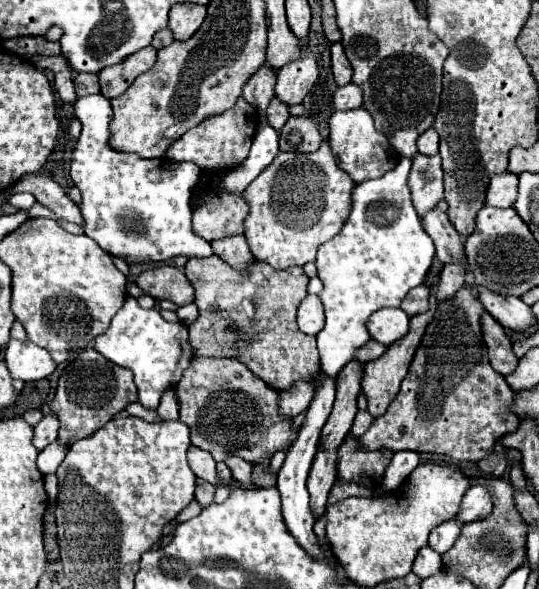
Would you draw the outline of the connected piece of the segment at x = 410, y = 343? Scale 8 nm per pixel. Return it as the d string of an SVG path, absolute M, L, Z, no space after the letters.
M439 274L436 276L436 281L430 287L430 311L424 313L422 317L412 317L412 319L410 319L410 331L408 331L398 343L390 345L388 351L386 351L380 359L366 363L364 379L362 379L362 391L364 391L366 399L368 399L368 411L370 411L374 417L380 417L382 411L386 411L386 407L390 405L390 401L392 401L392 399L398 395L398 391L400 391L400 383L402 383L402 379L406 377L408 365L410 365L410 361L412 361L412 357L414 357L414 351L416 351L416 347L418 347L418 343L420 343L420 339L422 339L422 335L424 335L426 325L430 323L430 319L432 319L432 315L434 315L434 307L438 304L436 299L438 283Z

